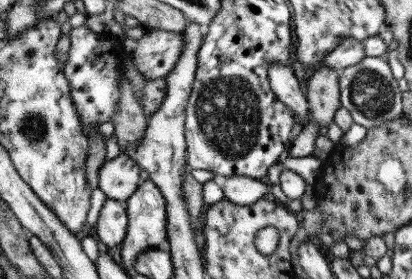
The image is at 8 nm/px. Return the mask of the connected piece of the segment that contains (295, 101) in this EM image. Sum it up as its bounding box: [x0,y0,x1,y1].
[269,62,310,125]

